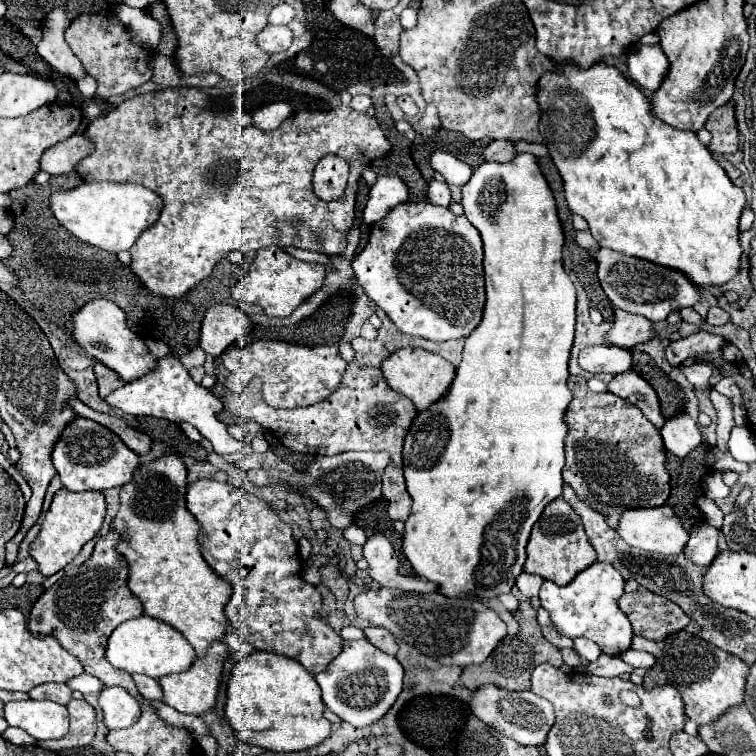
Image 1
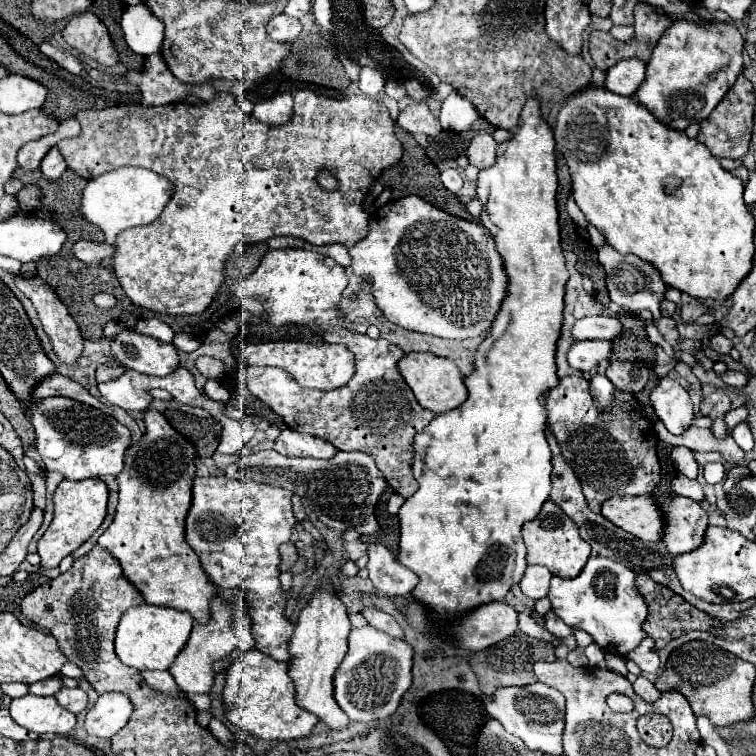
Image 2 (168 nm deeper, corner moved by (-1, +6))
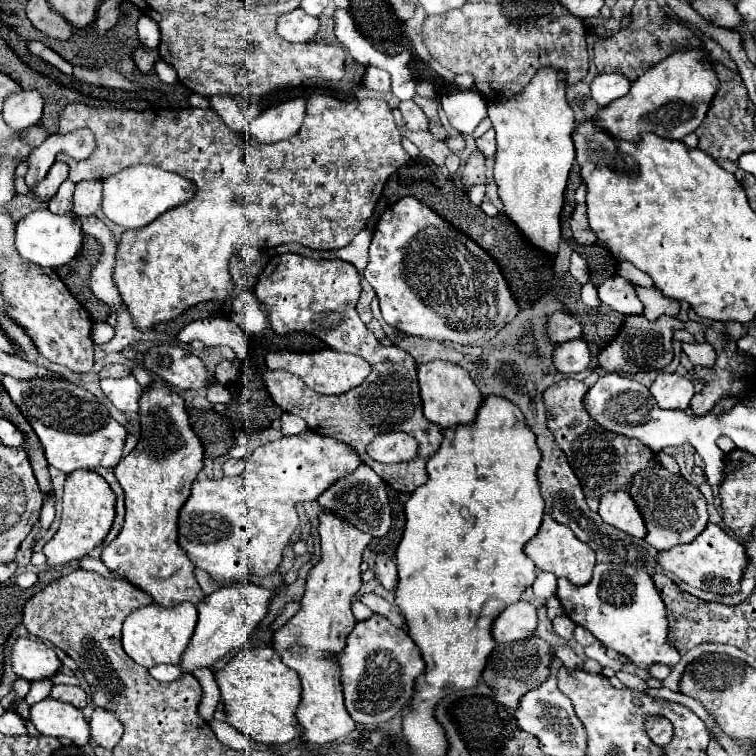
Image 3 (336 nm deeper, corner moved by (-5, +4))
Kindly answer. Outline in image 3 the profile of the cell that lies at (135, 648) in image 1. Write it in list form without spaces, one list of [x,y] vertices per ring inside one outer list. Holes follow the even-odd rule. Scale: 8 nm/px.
[[[183,602],[173,608],[163,608],[159,604],[137,608],[123,622],[123,650],[143,668],[153,668],[157,664],[177,666],[183,650],[187,648],[193,636],[195,624],[197,624],[197,608],[195,604],[189,602]]]

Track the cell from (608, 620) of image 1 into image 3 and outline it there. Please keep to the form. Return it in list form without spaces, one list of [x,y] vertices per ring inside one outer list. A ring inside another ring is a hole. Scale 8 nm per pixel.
[[[597,564],[591,582],[575,586],[565,578],[559,578],[557,598],[565,614],[579,626],[585,626],[605,648],[627,656],[639,668],[647,668],[653,662],[675,666],[681,654],[667,644],[667,612],[659,598],[653,578],[631,566]]]

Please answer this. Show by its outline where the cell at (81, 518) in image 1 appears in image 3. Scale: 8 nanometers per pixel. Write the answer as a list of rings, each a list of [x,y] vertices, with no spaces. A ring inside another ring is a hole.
[[[77,470],[67,476],[63,492],[63,514],[55,536],[43,546],[49,566],[67,564],[89,554],[97,544],[103,542],[115,518],[115,494],[109,484],[97,472]]]

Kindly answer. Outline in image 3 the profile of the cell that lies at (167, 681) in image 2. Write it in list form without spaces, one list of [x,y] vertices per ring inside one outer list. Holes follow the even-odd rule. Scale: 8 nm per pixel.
[[[159,664],[159,666],[153,666],[149,670],[149,674],[155,680],[161,680],[161,682],[173,682],[173,680],[177,680],[181,676],[181,670],[179,670],[179,666],[167,666],[167,664],[163,666],[163,664]]]

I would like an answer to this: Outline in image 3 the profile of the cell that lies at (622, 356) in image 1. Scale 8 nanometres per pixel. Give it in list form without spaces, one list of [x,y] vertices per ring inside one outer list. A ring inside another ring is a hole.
[[[569,340],[557,346],[555,368],[563,374],[577,374],[591,366],[591,352],[585,340]]]

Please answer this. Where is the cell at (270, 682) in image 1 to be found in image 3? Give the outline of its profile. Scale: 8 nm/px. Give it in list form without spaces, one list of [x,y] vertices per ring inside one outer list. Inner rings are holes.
[[[271,646],[239,652],[215,676],[215,680],[221,690],[215,720],[231,724],[249,740],[261,744],[283,744],[301,736],[301,728],[295,718],[295,708],[301,698],[301,682],[297,672],[287,668]]]

